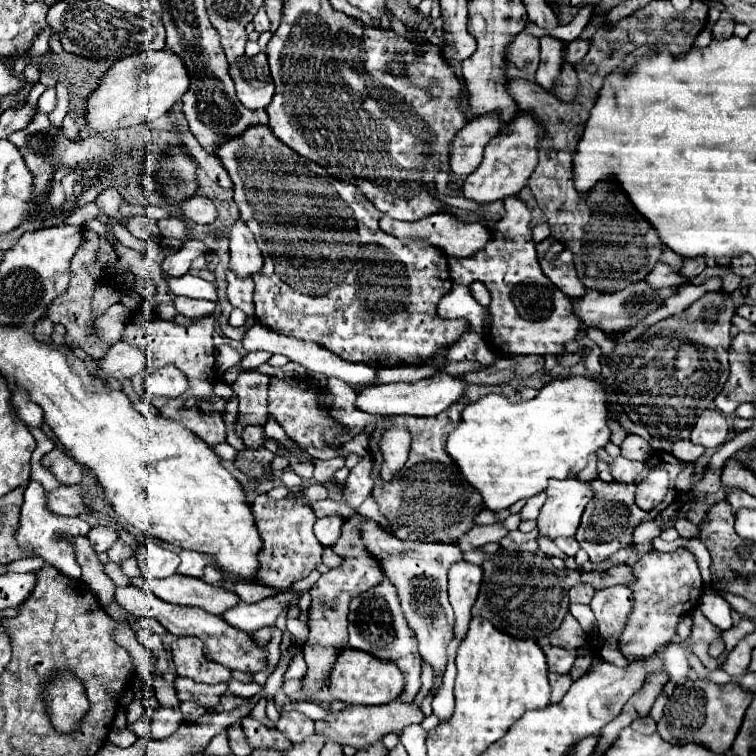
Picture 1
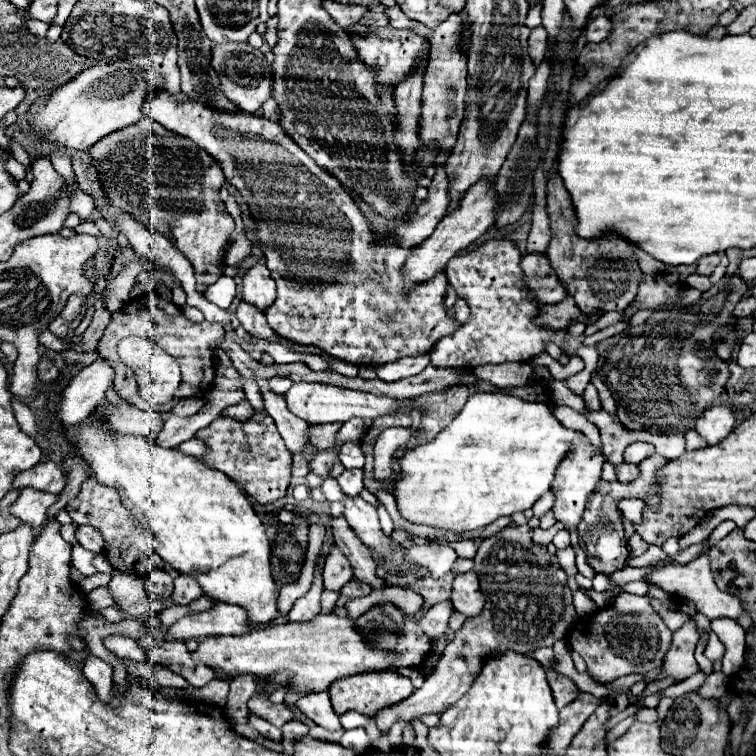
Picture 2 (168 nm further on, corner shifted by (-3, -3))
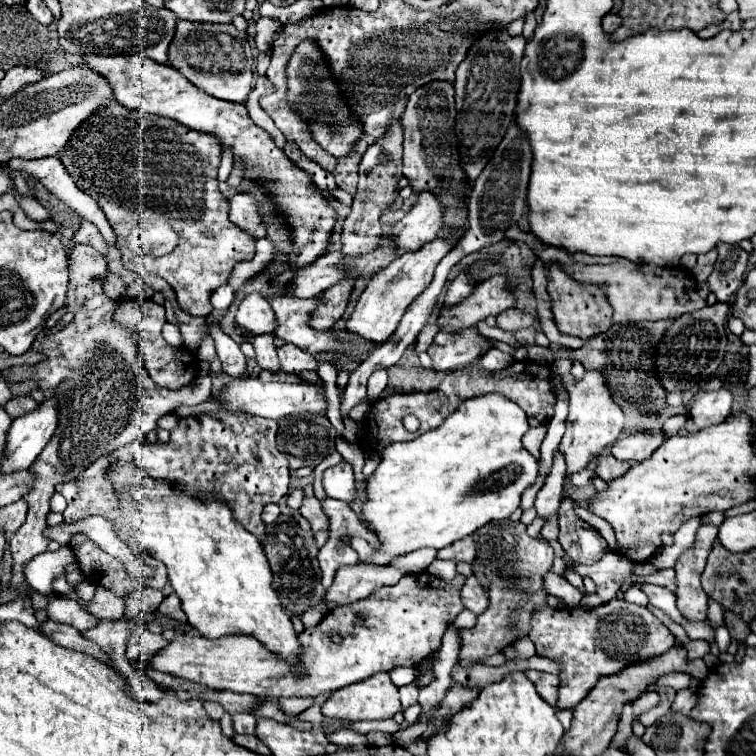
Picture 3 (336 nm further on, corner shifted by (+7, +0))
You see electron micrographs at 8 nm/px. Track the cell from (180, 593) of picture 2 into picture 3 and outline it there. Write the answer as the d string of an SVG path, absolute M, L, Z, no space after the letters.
M172 593L172 595L168 595L164 601L162 601L162 605L160 605L160 615L164 615L164 617L168 617L168 619L174 619L176 623L184 623L186 621L186 615L184 615L184 611L180 609L180 599L176 597L176 593Z

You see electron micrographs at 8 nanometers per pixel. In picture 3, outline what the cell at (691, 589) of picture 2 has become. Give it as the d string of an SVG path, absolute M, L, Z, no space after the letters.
M608 551L594 565L568 565L566 569L572 569L580 577L590 577L596 583L598 593L586 595L580 601L580 605L588 607L588 609L612 601L616 597L616 591L620 589L620 585L632 577L632 561L628 561L626 557L612 553L612 551Z

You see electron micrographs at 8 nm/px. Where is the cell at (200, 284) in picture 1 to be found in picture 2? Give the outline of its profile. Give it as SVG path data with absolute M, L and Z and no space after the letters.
M220 276L220 280L216 280L212 286L206 288L204 292L204 298L214 302L216 306L220 308L228 308L232 304L236 296L236 282L230 278L230 276Z

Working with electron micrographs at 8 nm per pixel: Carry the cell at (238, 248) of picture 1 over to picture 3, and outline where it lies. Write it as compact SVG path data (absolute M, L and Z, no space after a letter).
M252 293L240 301L234 321L252 335L274 335L274 311L270 309L266 297L260 293Z

